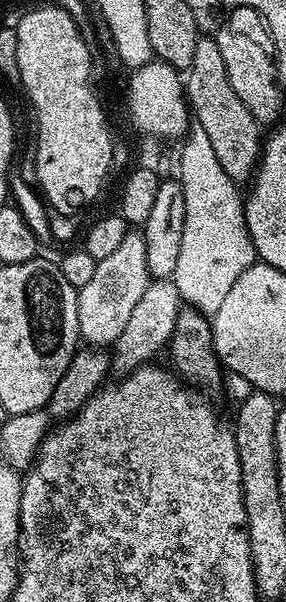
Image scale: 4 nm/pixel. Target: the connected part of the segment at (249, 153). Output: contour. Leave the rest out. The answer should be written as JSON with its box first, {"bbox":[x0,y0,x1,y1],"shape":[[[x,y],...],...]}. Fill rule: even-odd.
{"bbox":[183,37,263,183],"shape":[[[198,37],[195,44],[195,60],[191,60],[183,78],[183,85],[192,117],[196,125],[201,126],[203,132],[207,132],[223,172],[227,172],[227,176],[231,176],[233,182],[248,183],[263,153],[263,130],[231,88],[216,37]]]}

